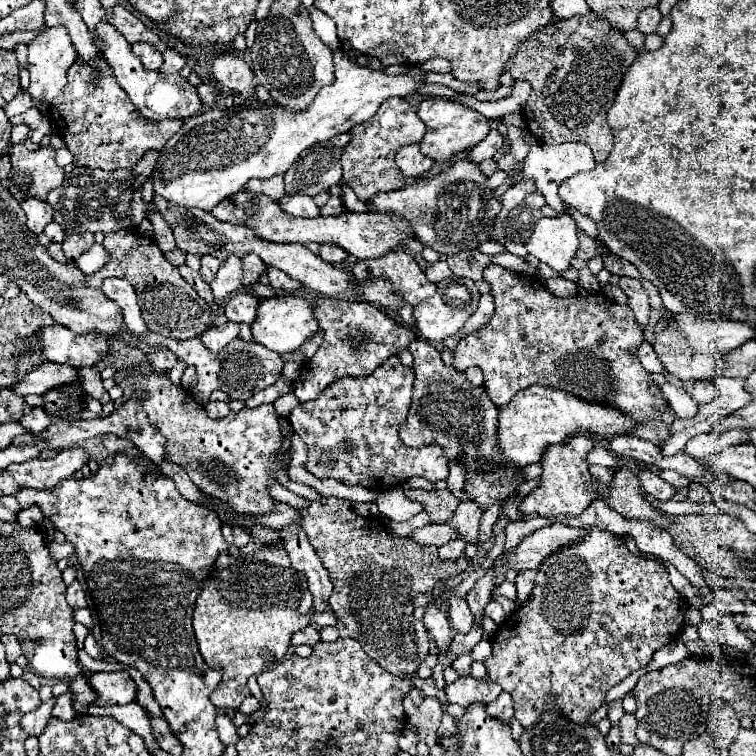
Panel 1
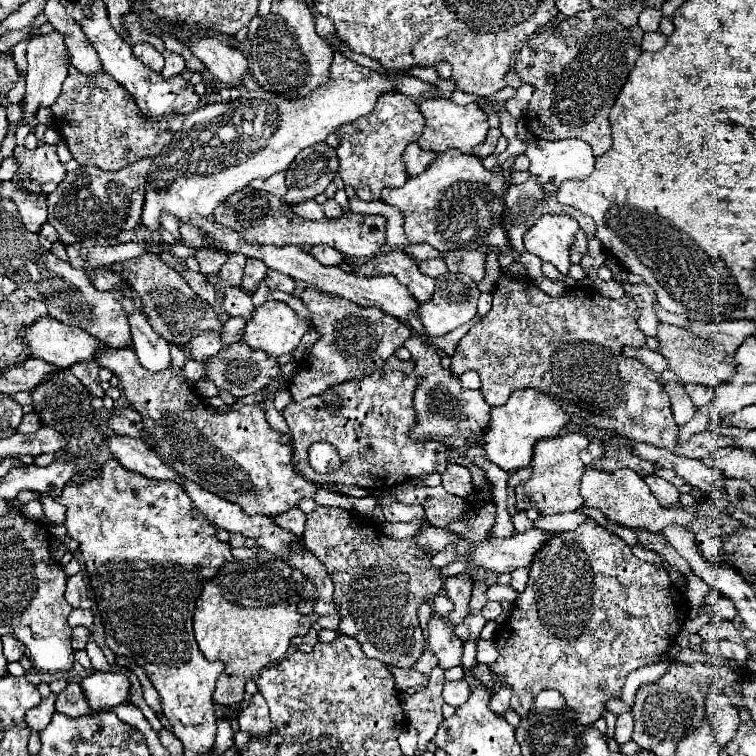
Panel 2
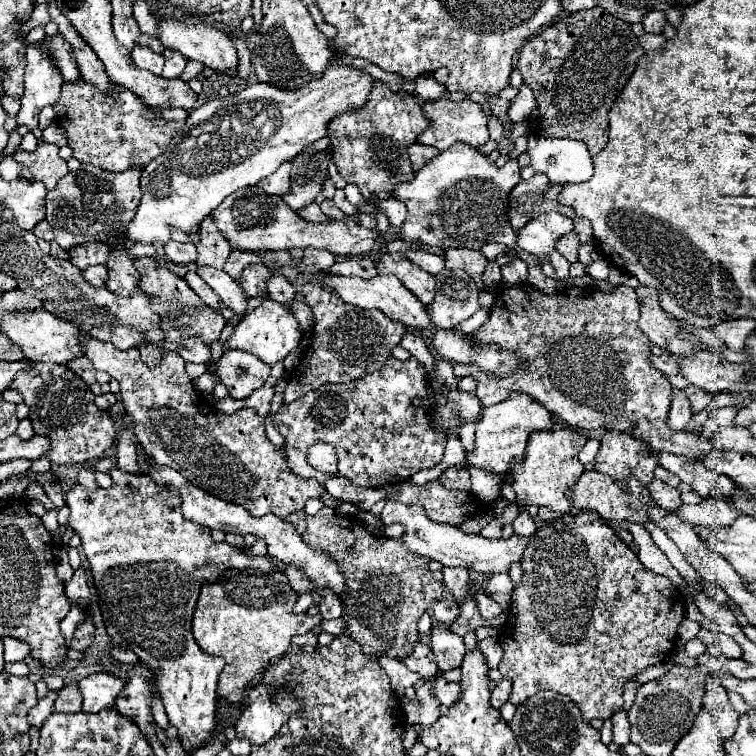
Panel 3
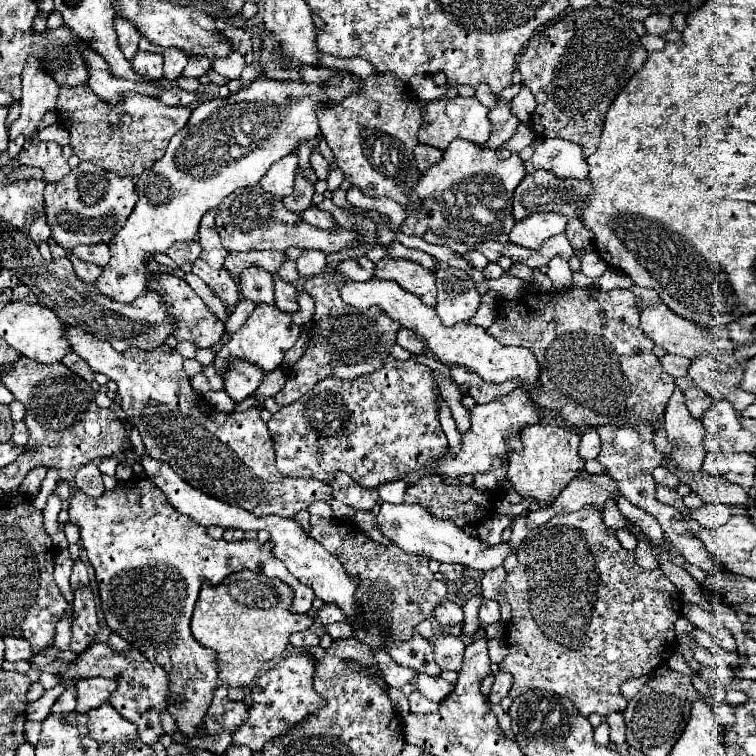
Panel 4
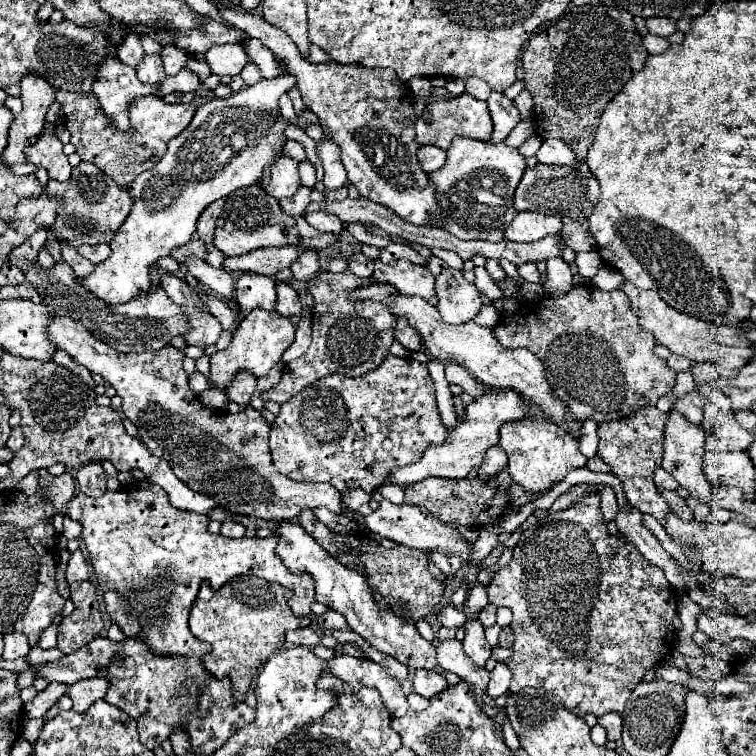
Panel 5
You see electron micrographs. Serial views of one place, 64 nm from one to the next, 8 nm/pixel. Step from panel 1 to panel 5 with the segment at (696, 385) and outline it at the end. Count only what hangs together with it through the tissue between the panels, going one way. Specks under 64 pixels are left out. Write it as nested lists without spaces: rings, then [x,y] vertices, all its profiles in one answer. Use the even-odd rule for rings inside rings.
[[[692,390],[674,404],[674,410],[682,412],[690,422],[700,424],[704,420],[704,396],[700,396],[700,392]]]

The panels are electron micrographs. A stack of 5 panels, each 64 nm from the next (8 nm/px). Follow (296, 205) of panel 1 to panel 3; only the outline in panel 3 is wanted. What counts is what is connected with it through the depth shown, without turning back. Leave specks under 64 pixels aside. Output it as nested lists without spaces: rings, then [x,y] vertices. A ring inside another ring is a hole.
[[[316,202],[300,208],[298,214],[300,214],[304,220],[308,220],[308,222],[326,222],[326,220],[328,220],[328,216],[320,210],[320,206],[318,206]]]

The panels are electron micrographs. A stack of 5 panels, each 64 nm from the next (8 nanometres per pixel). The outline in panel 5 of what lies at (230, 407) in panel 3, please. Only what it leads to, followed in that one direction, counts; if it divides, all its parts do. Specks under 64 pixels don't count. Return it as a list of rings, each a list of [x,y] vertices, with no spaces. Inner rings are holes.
[[[208,388],[200,394],[200,400],[204,402],[204,406],[210,406],[210,408],[216,408],[216,410],[226,410],[228,406],[228,396],[224,390],[220,388]]]

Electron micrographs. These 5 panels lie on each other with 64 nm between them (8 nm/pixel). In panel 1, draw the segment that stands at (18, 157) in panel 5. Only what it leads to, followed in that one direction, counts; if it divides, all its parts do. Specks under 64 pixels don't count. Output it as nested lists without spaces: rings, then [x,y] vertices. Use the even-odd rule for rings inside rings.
[[[48,28],[28,44],[28,64],[30,64],[30,88],[28,94],[36,100],[50,104],[66,84],[66,72],[76,60],[76,48],[70,44],[66,28]]]

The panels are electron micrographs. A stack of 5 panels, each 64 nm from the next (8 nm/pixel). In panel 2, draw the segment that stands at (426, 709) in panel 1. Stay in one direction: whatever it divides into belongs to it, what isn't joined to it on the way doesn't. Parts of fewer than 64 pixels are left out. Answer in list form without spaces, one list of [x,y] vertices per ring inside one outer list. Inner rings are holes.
[[[434,670],[430,674],[430,684],[402,702],[406,720],[418,730],[418,748],[426,748],[442,722],[442,686],[444,670]]]

